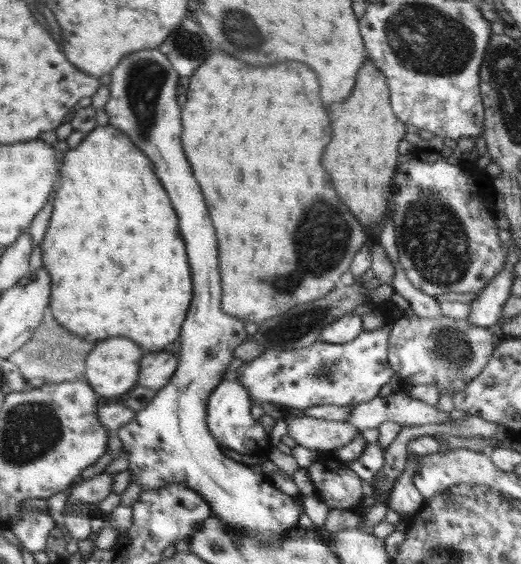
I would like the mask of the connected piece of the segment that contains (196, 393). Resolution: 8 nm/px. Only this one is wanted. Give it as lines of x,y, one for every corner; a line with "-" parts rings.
139,49
125,57
110,73
112,80
109,101
104,105
109,124
120,129
131,143
138,147
152,162
156,176
171,197
171,203
179,217
179,231
187,245
187,257
193,275
193,299
187,310
187,317
181,327
181,350
178,364
171,379
156,391
157,395
141,411
136,411
133,419
121,426
117,435
121,439
123,449
129,453
128,470
133,473
133,479
139,482
143,491
158,490
172,483
182,483
199,492
212,507
212,513
228,523
239,537
255,539
261,543
277,543
290,529
299,527
301,506
297,496
287,495
277,491
269,478
254,472
249,466
227,457
212,432
207,429
207,403
211,393
225,380
225,373
234,360
234,349
243,342
250,341
251,328
237,318
221,311
221,275
219,275
219,259
217,259
217,239
215,231
205,207
205,199
201,189
191,173
189,161
185,159
181,141
181,107
177,103
177,85
180,75
173,69
167,57
155,49

